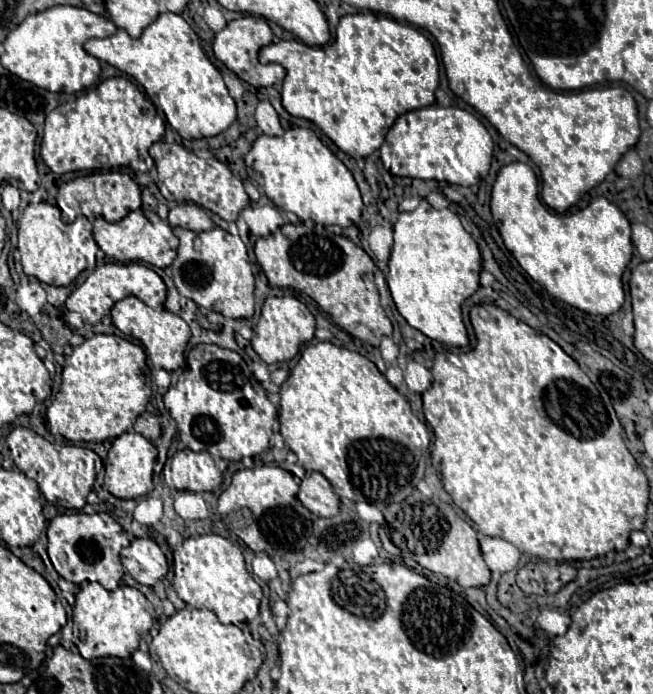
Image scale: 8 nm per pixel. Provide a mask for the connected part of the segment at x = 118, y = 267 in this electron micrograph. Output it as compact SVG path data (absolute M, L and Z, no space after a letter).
M106 263L106 265L98 267L92 275L88 275L88 279L70 293L70 297L66 299L66 307L70 311L80 313L84 323L94 325L104 315L110 313L110 309L116 301L120 301L128 295L134 295L140 301L144 301L146 305L150 305L152 309L156 309L166 301L166 285L158 273L154 273L150 267L146 267L142 263Z

